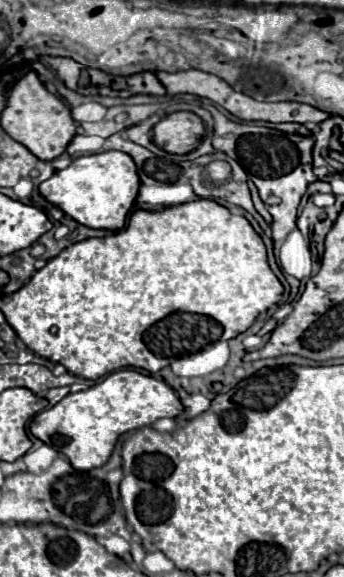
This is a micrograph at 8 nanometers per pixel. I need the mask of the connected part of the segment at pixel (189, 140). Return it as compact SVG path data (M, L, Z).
M174 112L162 118L154 128L154 142L170 154L188 154L198 148L204 126L194 112Z

